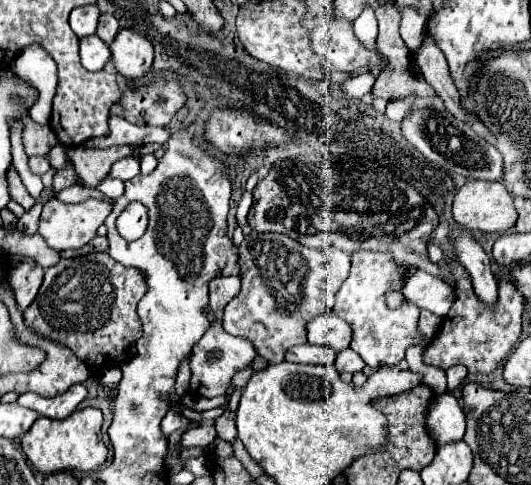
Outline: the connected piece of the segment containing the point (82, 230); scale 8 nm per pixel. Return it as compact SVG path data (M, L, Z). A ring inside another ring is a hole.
M53 198L43 206L37 234L45 238L49 248L59 250L59 252L81 248L95 236L97 228L105 222L109 212L111 212L111 206L101 202L101 200L95 200L95 198L89 198L89 200L79 202L79 204L63 204L57 198Z

